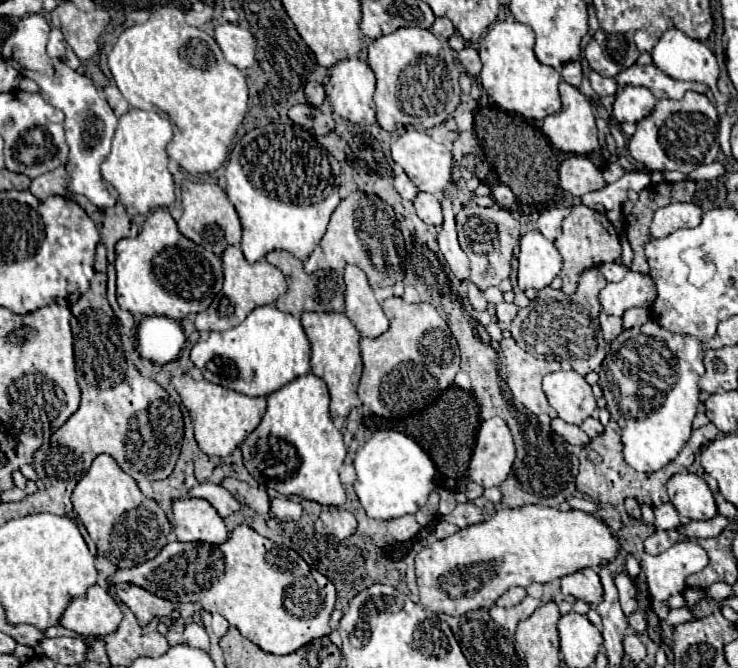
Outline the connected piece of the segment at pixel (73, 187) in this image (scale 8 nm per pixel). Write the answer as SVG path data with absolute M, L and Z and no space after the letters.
M32 14L22 18L16 26L16 32L4 42L2 58L10 62L10 66L14 66L24 78L34 80L40 86L40 96L54 108L60 108L66 116L64 130L66 130L66 142L70 146L66 170L72 176L68 192L86 196L98 208L114 206L118 200L118 192L108 182L102 180L100 162L112 150L112 136L114 136L118 118L114 116L112 110L108 116L108 106L104 104L96 86L86 74L72 70L70 66L66 66L66 62L54 60L46 54L48 34L50 34L50 26L44 16Z

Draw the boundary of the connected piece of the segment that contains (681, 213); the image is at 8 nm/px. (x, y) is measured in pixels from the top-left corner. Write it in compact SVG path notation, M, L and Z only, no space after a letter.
M672 202L664 208L658 208L654 212L650 234L652 238L666 238L674 230L680 228L694 228L702 220L702 210L696 204L688 202Z

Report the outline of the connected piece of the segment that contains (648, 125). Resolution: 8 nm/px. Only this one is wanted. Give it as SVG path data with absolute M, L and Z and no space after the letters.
M686 92L680 100L658 100L652 114L636 124L634 136L628 140L630 156L650 172L678 170L690 174L702 164L712 164L718 156L718 114L712 102L698 92Z

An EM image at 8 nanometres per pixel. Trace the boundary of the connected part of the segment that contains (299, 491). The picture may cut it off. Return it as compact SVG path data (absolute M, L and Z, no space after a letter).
M308 372L272 392L266 400L268 408L262 422L240 446L246 470L258 484L274 488L280 494L296 494L318 504L342 506L346 502L346 492L338 470L346 458L346 444L342 432L330 418L326 382Z

